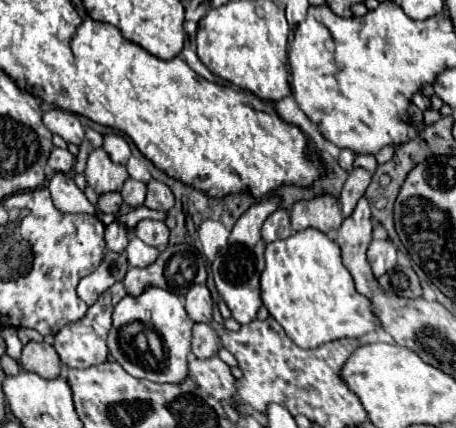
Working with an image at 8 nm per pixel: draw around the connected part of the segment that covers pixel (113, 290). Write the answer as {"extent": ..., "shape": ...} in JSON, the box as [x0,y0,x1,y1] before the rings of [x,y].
{"extent":[54,282,126,368],"shape":[[[116,282],[106,292],[100,294],[100,298],[88,308],[84,318],[60,328],[60,332],[54,336],[54,348],[56,348],[62,364],[66,364],[68,368],[90,368],[90,366],[106,362],[106,356],[108,356],[106,334],[112,326],[112,310],[124,296],[126,296],[124,284]]]}

